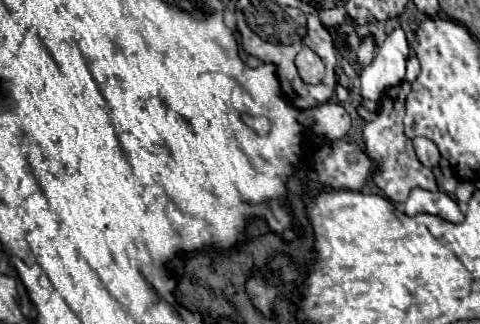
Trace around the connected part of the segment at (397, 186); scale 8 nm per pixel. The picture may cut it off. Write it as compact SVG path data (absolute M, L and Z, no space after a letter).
M400 83L396 87L392 87L390 91L386 91L382 95L382 99L378 101L378 117L370 123L366 123L364 127L364 149L366 155L370 157L370 161L374 163L374 171L372 171L372 183L384 191L384 195L394 201L394 203L404 203L408 193L414 187L422 187L428 191L436 191L436 179L432 169L424 167L412 147L412 141L404 135L404 125L402 125L402 117L404 117L404 103L406 103L406 95L410 93L410 83Z

